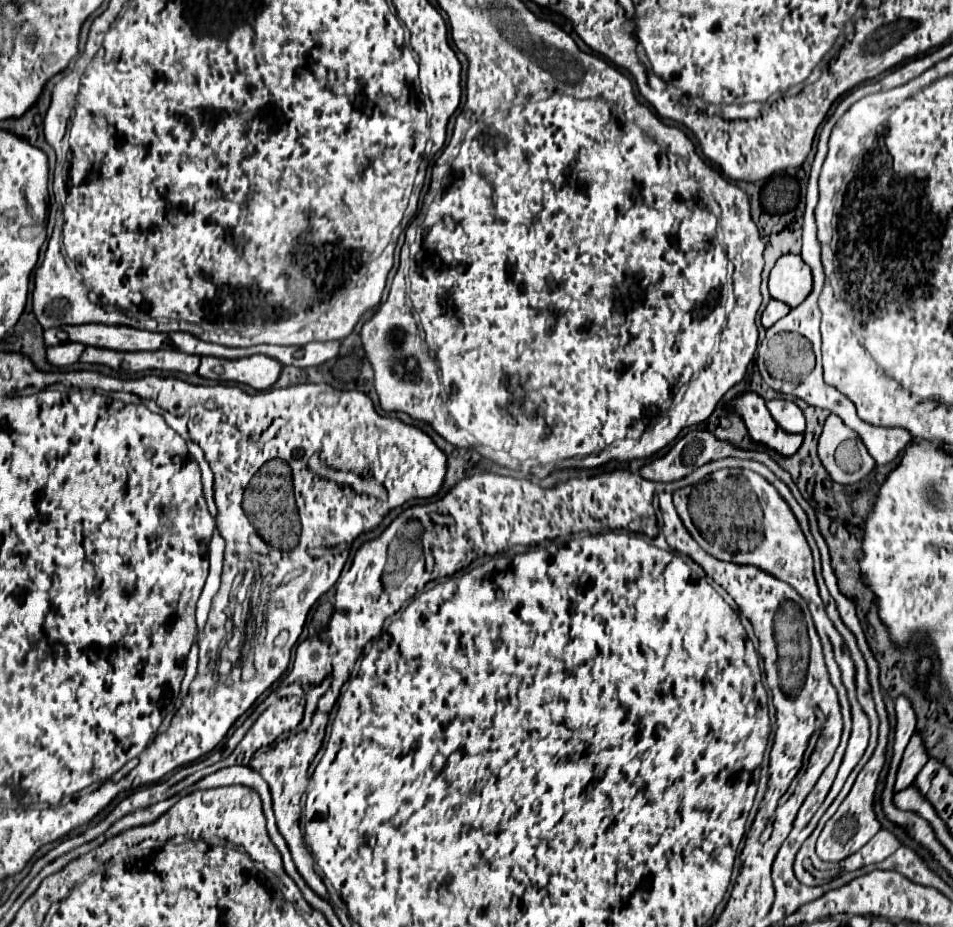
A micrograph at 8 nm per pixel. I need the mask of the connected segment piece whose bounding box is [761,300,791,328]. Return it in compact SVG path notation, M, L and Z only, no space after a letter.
M771 300L769 304L767 304L767 308L763 310L763 314L761 314L761 324L765 326L765 328L771 328L779 318L783 318L787 312L789 312L791 308L787 306L787 304L783 304L783 302L779 302L779 300Z

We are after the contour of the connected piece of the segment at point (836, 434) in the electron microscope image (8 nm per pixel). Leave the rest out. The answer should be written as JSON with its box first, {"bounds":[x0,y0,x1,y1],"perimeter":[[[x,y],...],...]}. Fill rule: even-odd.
{"bounds":[819,414,875,484],"perimeter":[[[831,414],[831,416],[827,418],[827,422],[825,422],[825,426],[823,426],[823,432],[821,432],[821,436],[819,436],[819,458],[821,458],[823,466],[825,466],[825,470],[831,474],[831,478],[833,478],[835,482],[839,482],[839,484],[859,482],[861,478],[865,478],[865,476],[875,468],[875,460],[867,454],[867,448],[863,446],[863,442],[859,440],[859,436],[857,436],[849,426],[845,426],[845,422],[839,420],[837,414]],[[847,438],[857,440],[857,446],[859,446],[861,456],[863,456],[863,466],[861,466],[861,470],[859,470],[859,472],[853,472],[853,474],[843,472],[843,470],[835,464],[835,460],[833,460],[835,448],[837,448],[843,440],[847,440]]]}

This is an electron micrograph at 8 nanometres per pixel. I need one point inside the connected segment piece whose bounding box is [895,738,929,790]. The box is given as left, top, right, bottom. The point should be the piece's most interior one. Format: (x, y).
(913, 760)

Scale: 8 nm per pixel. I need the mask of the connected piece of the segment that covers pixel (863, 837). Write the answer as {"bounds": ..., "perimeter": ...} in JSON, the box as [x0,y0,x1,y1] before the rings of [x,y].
{"bounds":[811,520,889,862],"perimeter":[[[815,520],[815,524],[811,526],[811,532],[813,532],[813,536],[815,536],[815,540],[817,540],[817,546],[819,546],[819,550],[821,550],[821,560],[823,560],[823,578],[825,578],[825,582],[827,582],[827,588],[829,588],[829,592],[831,592],[831,596],[835,598],[835,602],[837,602],[837,610],[839,610],[839,614],[841,614],[841,618],[843,618],[843,622],[845,622],[845,626],[857,636],[857,642],[859,642],[859,648],[861,648],[861,652],[863,652],[863,656],[865,656],[865,660],[867,660],[867,668],[869,668],[869,682],[871,682],[871,688],[873,688],[873,698],[875,698],[875,704],[877,704],[877,712],[879,712],[879,718],[881,718],[881,726],[879,726],[879,744],[877,744],[877,748],[875,748],[875,752],[873,752],[873,756],[871,756],[871,760],[867,762],[869,764],[869,774],[863,774],[861,776],[861,772],[859,772],[859,776],[857,776],[857,780],[855,782],[867,782],[867,790],[863,792],[863,790],[859,790],[859,788],[851,788],[851,792],[847,794],[847,798],[843,800],[843,804],[839,806],[839,810],[833,814],[833,818],[825,824],[825,828],[823,828],[823,832],[821,832],[821,836],[817,838],[817,856],[821,858],[821,860],[825,860],[825,862],[841,862],[841,860],[845,860],[847,856],[851,856],[851,854],[855,854],[857,850],[861,850],[861,846],[865,846],[877,832],[879,832],[879,828],[881,828],[881,824],[879,824],[879,820],[875,818],[875,810],[873,810],[873,804],[875,804],[875,790],[877,790],[877,780],[879,780],[879,774],[881,774],[881,770],[883,770],[883,766],[885,766],[885,748],[887,748],[887,736],[889,736],[889,718],[887,718],[887,710],[885,710],[885,704],[883,704],[883,696],[881,696],[881,686],[879,686],[879,664],[877,664],[877,660],[875,660],[875,656],[873,656],[873,652],[871,652],[871,648],[869,648],[869,644],[867,644],[867,640],[865,640],[865,634],[863,634],[863,630],[861,630],[861,624],[859,624],[859,618],[857,618],[857,612],[855,612],[855,602],[851,600],[851,598],[847,598],[845,594],[841,594],[839,592],[839,586],[837,586],[837,576],[835,576],[835,572],[833,572],[833,568],[831,568],[831,556],[829,556],[829,548],[827,548],[827,542],[825,542],[825,538],[821,536],[821,532],[819,532],[819,526],[817,526],[817,520]]]}

